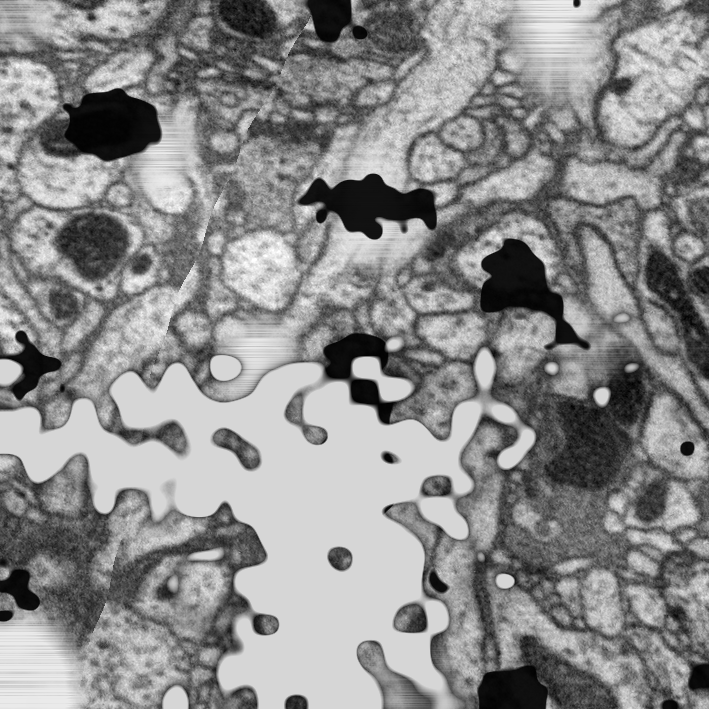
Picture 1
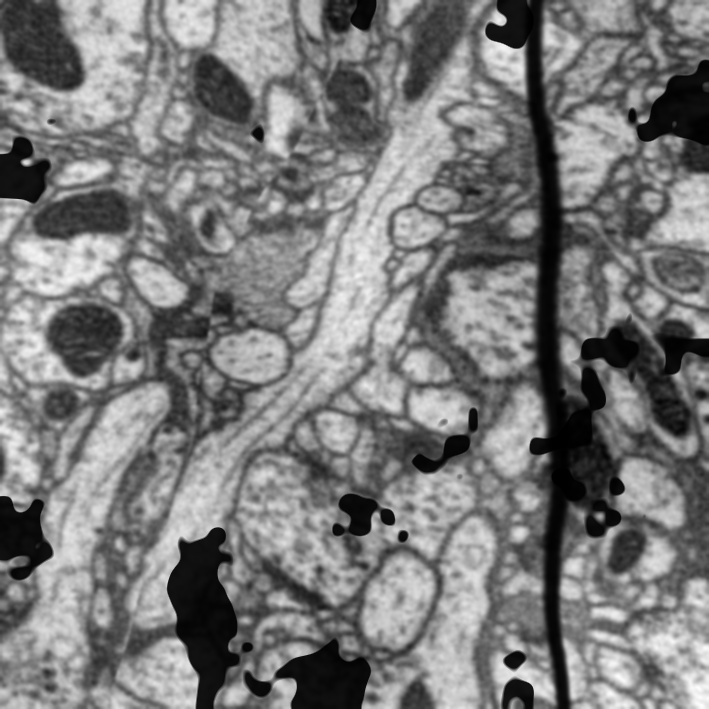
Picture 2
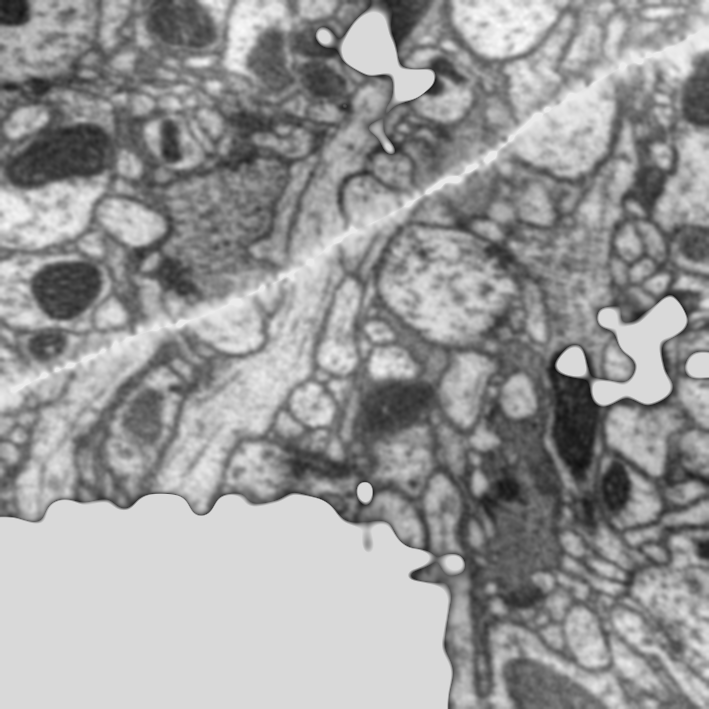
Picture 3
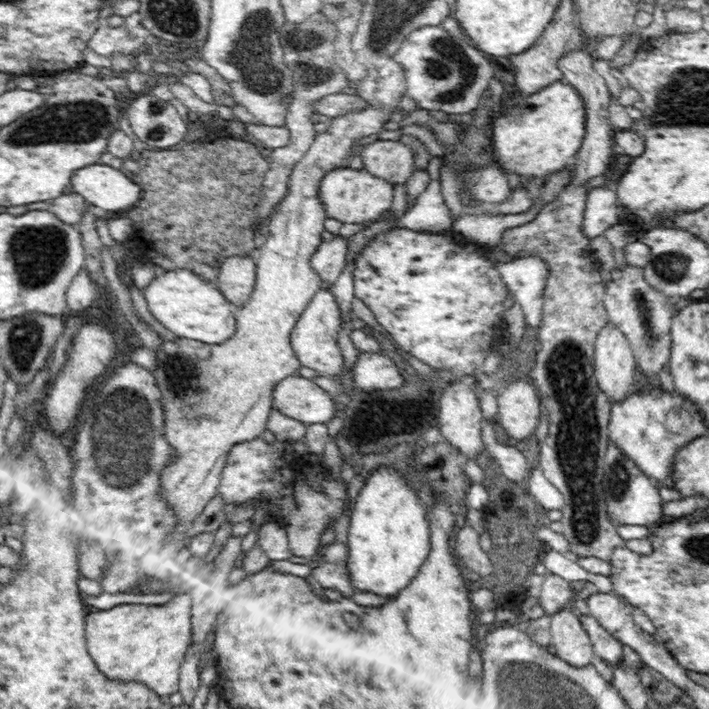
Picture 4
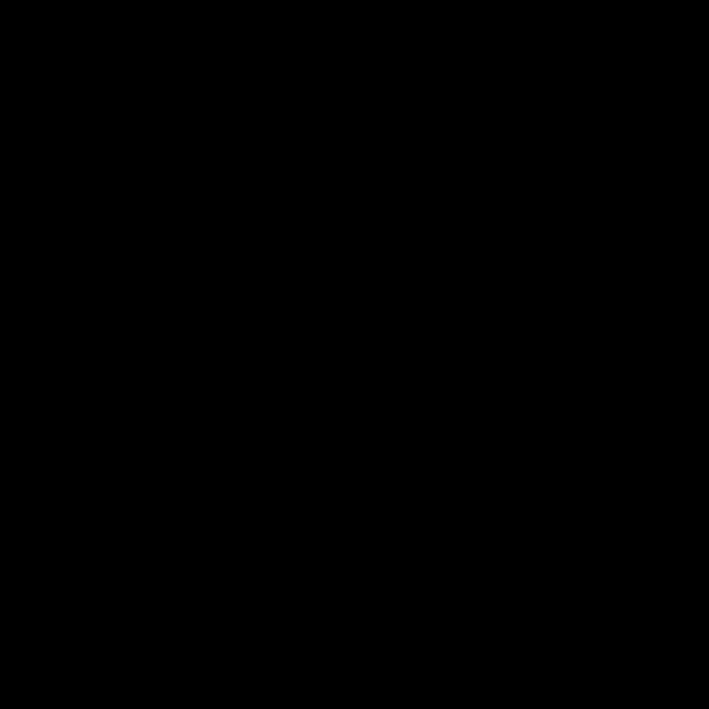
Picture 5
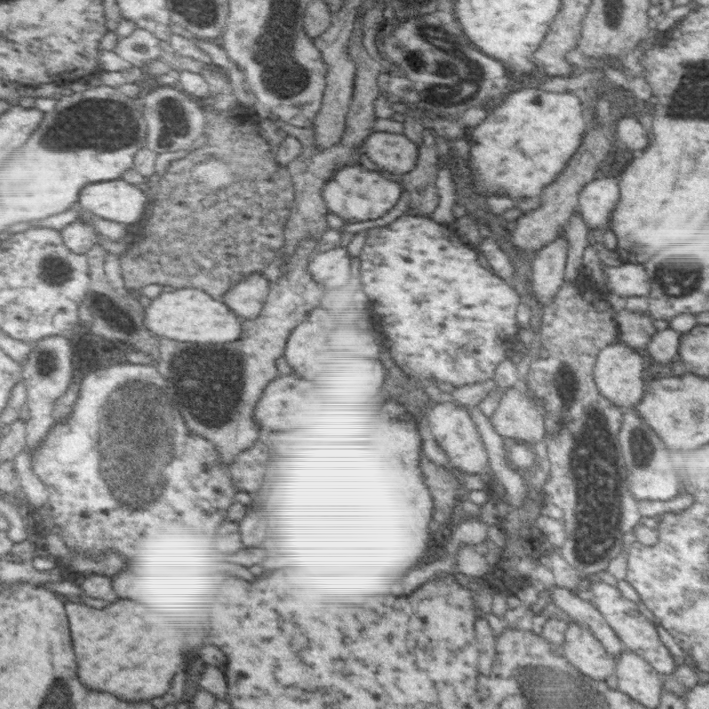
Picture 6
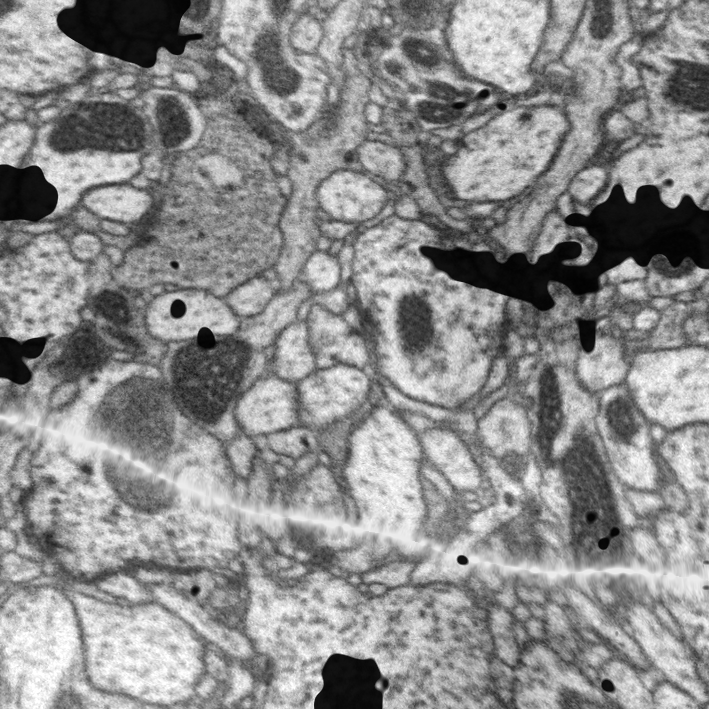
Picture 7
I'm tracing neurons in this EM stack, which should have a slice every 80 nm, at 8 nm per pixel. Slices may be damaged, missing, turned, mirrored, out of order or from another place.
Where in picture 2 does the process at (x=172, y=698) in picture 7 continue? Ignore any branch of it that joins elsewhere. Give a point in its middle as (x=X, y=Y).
(x=188, y=675)

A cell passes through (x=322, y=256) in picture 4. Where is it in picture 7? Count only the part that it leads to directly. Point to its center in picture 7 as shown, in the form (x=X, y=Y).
(x=321, y=272)

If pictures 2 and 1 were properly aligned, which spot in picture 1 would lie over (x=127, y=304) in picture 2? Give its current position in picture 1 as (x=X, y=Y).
(x=135, y=212)

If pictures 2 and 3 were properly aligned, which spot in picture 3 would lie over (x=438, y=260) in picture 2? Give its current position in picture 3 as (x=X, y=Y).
(x=394, y=231)

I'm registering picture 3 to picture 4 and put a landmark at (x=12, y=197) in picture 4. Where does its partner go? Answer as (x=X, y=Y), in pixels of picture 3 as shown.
(x=36, y=239)

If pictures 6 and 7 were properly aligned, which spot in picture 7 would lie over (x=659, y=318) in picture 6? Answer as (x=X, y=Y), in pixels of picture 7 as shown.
(x=649, y=296)

